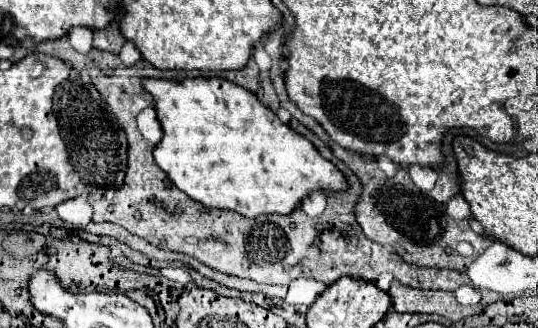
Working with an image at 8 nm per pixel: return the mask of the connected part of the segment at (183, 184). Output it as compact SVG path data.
M192 77L180 81L144 79L142 87L154 97L154 109L162 127L162 139L154 147L156 165L172 179L172 183L194 201L230 209L244 217L266 213L290 213L312 191L342 191L346 187L344 175L324 159L316 147L282 123L272 109L262 105L254 93L240 89L240 85L220 77Z

